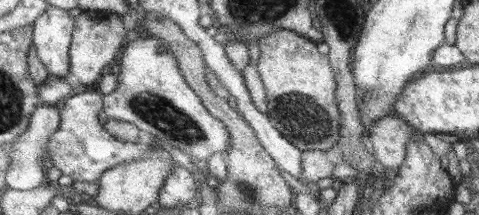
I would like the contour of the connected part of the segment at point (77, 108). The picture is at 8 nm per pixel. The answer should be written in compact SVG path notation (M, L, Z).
M83 92L67 98L62 109L61 125L47 142L46 157L63 175L69 175L73 180L97 184L107 169L129 163L148 151L145 138L135 143L122 142L107 133L99 119L102 109L101 92Z

